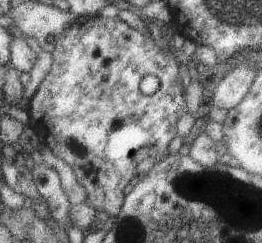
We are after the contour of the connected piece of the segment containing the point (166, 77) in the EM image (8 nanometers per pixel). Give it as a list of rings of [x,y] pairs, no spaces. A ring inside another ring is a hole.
[[[79,16],[79,18],[73,18],[73,22],[55,38],[53,42],[53,50],[51,50],[51,66],[49,66],[49,72],[45,74],[45,78],[41,80],[41,84],[37,86],[35,94],[31,96],[29,100],[29,106],[27,106],[27,114],[29,114],[29,126],[37,132],[37,138],[39,138],[39,144],[49,148],[49,152],[63,160],[73,176],[75,176],[75,182],[79,186],[83,186],[85,194],[87,194],[87,202],[93,204],[93,208],[97,212],[105,212],[107,218],[115,218],[123,206],[123,188],[133,180],[133,176],[137,176],[135,172],[135,166],[139,162],[143,162],[145,158],[153,158],[155,162],[159,160],[165,160],[171,152],[169,152],[169,144],[173,142],[173,138],[177,136],[177,122],[181,116],[187,114],[187,104],[185,104],[185,98],[183,98],[183,84],[181,84],[181,68],[183,64],[179,62],[179,54],[173,50],[171,46],[171,40],[165,32],[159,34],[161,36],[161,42],[159,44],[155,38],[151,38],[151,34],[147,30],[135,30],[131,28],[131,22],[127,20],[127,16],[119,16],[119,18],[99,18],[99,16]],[[143,76],[155,76],[159,80],[159,88],[155,94],[151,96],[141,96],[139,92],[139,80]]]

